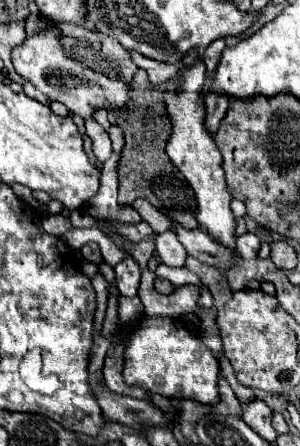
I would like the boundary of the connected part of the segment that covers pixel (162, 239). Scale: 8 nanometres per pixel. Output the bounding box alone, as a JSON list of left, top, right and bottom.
[155,231,187,267]

